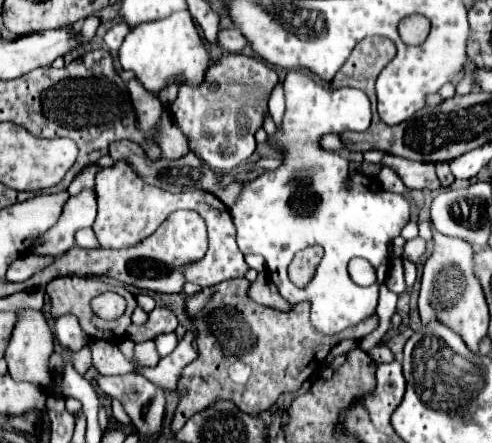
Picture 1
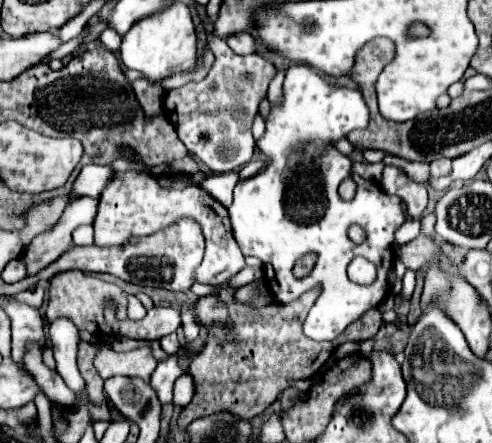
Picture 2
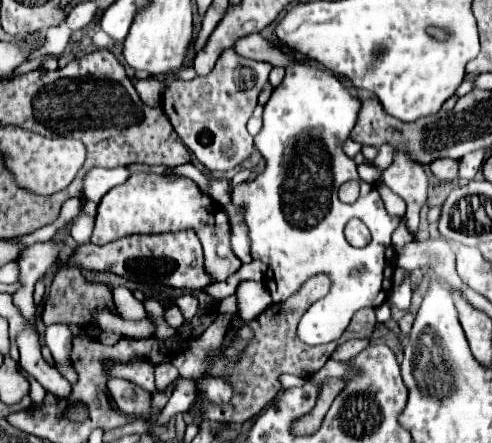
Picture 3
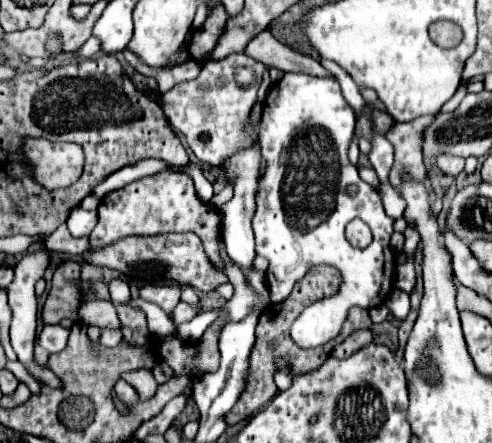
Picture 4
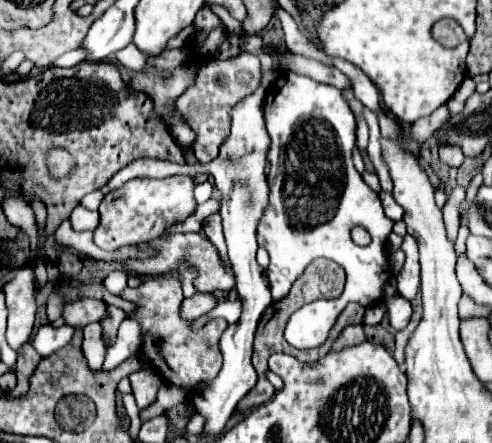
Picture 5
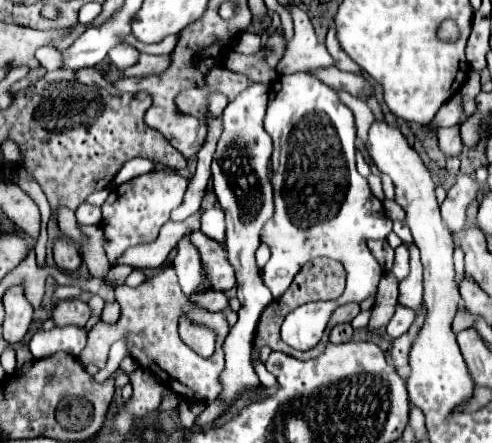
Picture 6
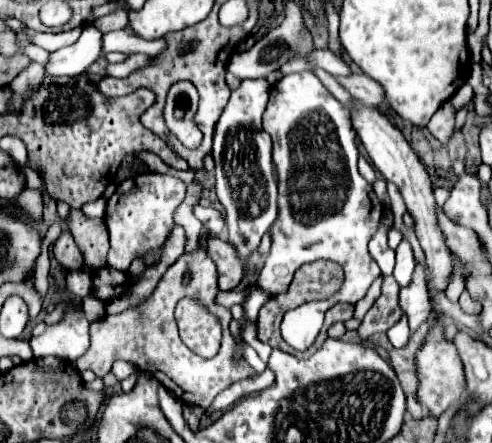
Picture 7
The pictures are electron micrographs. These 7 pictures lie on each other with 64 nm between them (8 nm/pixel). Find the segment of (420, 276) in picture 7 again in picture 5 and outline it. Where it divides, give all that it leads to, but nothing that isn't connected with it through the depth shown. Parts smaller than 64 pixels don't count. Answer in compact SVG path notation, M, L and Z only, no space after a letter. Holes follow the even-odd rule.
M410 234L404 238L402 250L406 254L406 264L402 272L396 276L396 284L398 284L398 294L412 302L420 292L420 264L418 264L418 246Z

